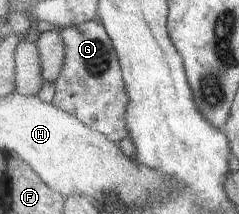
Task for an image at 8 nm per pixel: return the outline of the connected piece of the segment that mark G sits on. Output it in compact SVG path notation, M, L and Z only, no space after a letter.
M93 20L63 28L61 34L65 42L65 64L54 84L56 91L52 103L71 115L75 114L83 124L107 136L111 142L125 140L129 136L125 122L129 94L125 90L117 51L106 27Z

